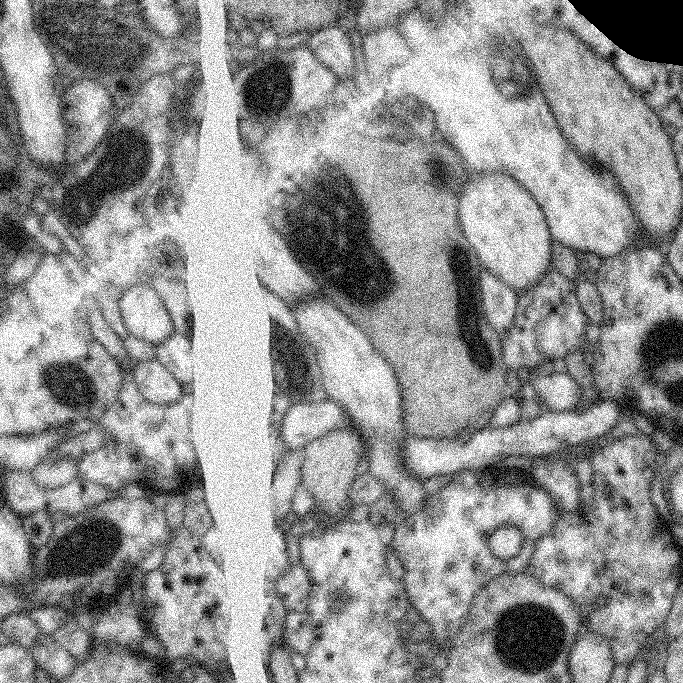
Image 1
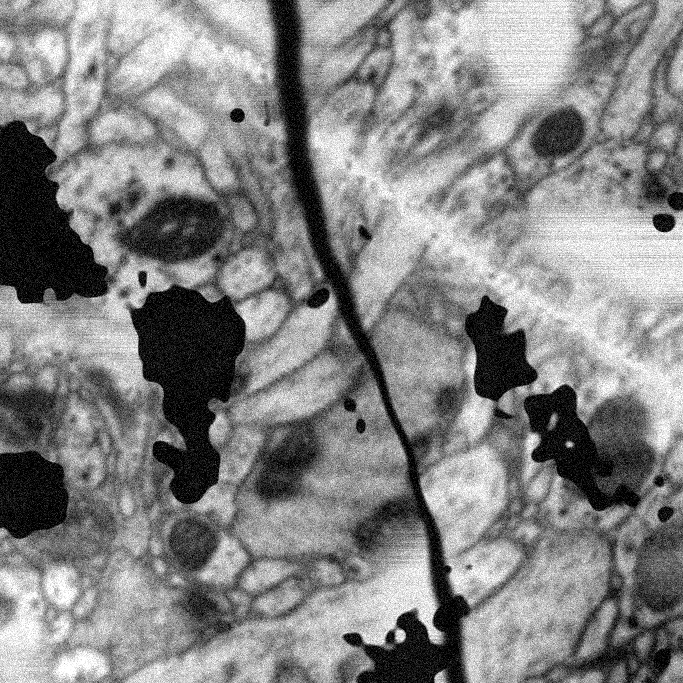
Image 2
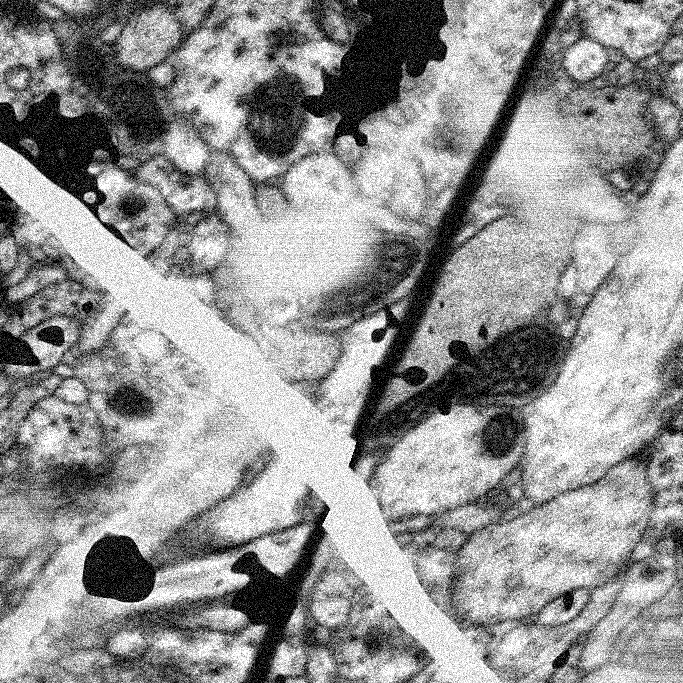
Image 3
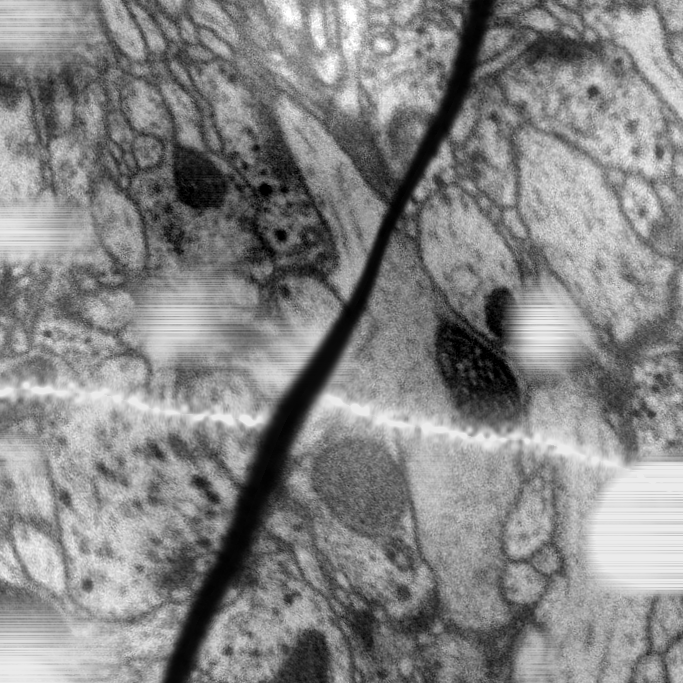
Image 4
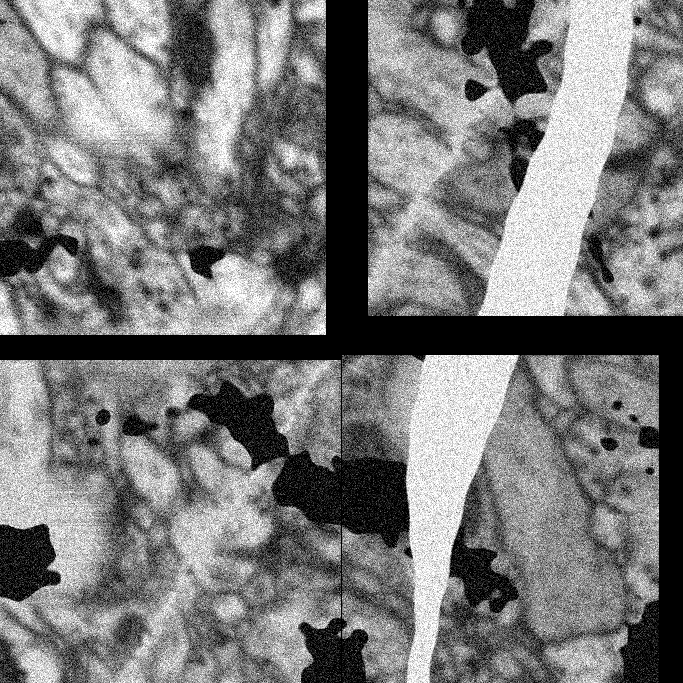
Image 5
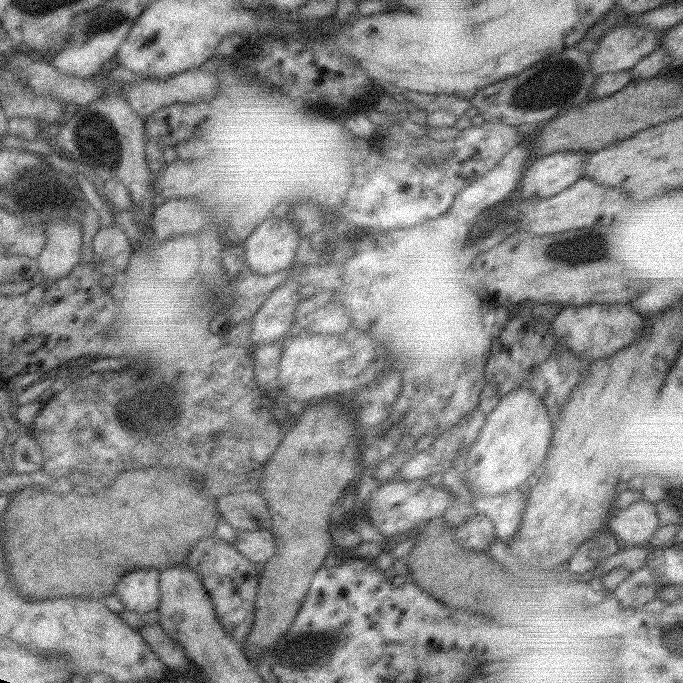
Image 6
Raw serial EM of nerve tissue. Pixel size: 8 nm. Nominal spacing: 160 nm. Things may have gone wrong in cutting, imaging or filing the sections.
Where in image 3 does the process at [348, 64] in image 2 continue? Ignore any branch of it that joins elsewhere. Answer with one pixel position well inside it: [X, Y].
[95, 334]

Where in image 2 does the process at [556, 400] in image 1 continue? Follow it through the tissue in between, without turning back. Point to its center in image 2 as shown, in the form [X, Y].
[552, 382]

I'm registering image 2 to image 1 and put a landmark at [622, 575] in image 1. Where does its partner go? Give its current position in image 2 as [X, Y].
[616, 200]

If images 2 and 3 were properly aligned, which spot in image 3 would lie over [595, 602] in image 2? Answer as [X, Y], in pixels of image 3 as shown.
[555, 601]

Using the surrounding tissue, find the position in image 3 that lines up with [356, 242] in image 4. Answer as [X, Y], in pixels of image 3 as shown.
[282, 479]

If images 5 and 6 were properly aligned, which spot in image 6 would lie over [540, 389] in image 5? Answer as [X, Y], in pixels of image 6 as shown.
[271, 532]

